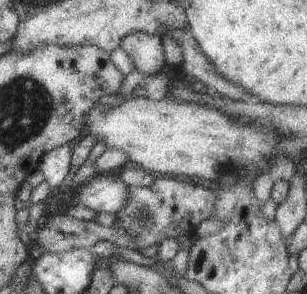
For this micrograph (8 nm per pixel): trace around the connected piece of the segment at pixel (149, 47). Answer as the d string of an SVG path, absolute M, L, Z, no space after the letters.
M134 32L124 36L119 43L127 57L129 66L147 77L166 68L159 35Z

